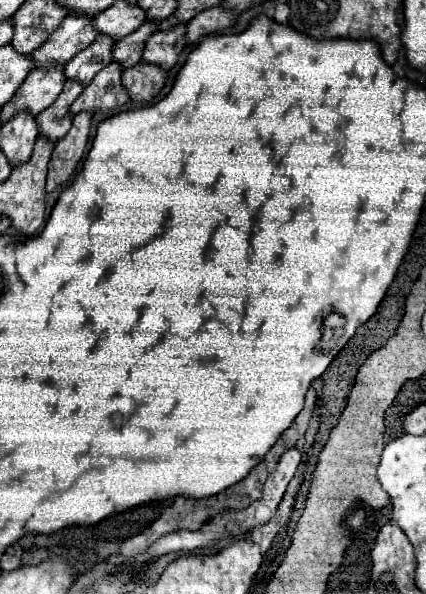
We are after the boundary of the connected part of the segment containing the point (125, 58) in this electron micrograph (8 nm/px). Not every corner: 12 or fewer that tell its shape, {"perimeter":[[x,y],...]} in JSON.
{"perimeter":[[156,22],[136,32],[114,44],[114,60],[124,70],[138,64],[146,40],[158,32]]}

